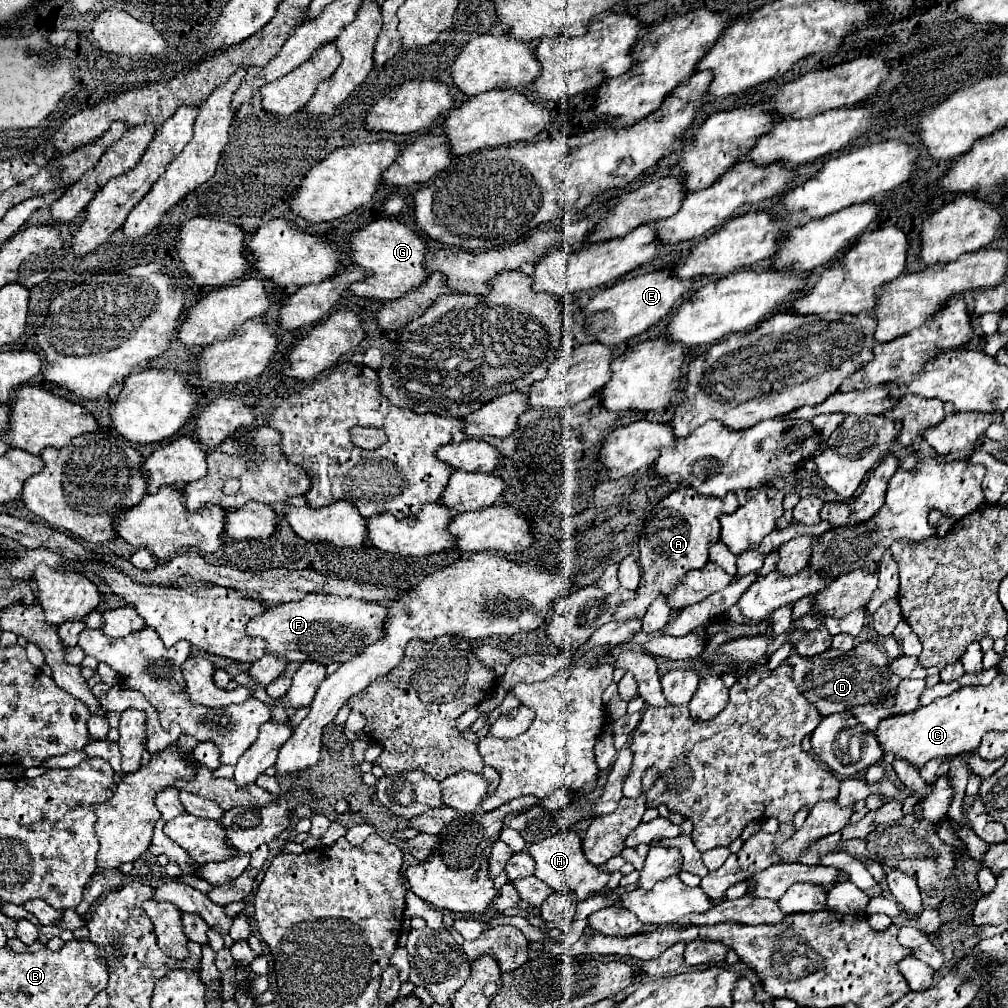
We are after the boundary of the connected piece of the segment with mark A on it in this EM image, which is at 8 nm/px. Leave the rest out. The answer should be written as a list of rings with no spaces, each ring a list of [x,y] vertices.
[[[680,488],[656,504],[644,524],[644,534],[638,544],[642,564],[642,580],[638,592],[628,604],[618,608],[614,620],[644,616],[652,600],[672,592],[688,570],[704,568],[708,562],[708,548],[720,540],[718,516],[724,512],[734,512],[736,508],[738,500],[734,492],[728,492],[724,498],[714,498],[694,492],[694,488]]]

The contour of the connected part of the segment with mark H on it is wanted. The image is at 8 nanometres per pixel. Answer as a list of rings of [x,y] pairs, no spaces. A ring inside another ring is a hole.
[[[572,828],[562,830],[542,842],[534,842],[528,848],[528,852],[536,860],[536,872],[534,872],[536,878],[546,882],[556,892],[574,894],[578,900],[586,900],[590,894],[602,892],[610,880],[608,872],[604,872],[602,868],[598,868],[586,860],[584,852],[582,852],[582,838]]]

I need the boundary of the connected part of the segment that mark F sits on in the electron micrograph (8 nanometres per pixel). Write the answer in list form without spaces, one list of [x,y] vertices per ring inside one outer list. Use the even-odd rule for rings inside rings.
[[[310,594],[294,604],[278,604],[268,608],[262,616],[250,620],[248,632],[250,636],[264,638],[270,654],[284,656],[290,662],[348,662],[350,658],[362,654],[366,646],[384,638],[382,624],[386,622],[386,614],[386,606],[378,602]]]

